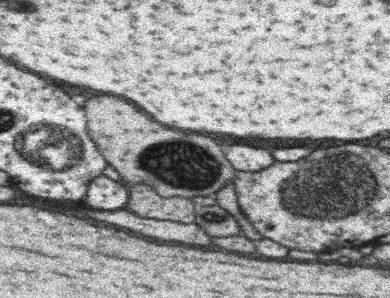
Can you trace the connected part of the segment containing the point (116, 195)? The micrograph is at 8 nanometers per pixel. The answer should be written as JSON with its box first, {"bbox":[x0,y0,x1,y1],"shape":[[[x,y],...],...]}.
{"bbox":[85,176,129,210],"shape":[[[101,176],[95,178],[95,182],[91,182],[85,202],[97,210],[119,210],[127,204],[127,198],[129,192],[125,186],[109,180],[107,176]]]}

